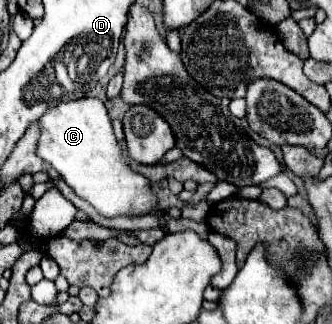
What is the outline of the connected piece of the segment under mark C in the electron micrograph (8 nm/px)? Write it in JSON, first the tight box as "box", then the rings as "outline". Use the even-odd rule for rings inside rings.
{"box":[38,97,156,217],"outline":[[[84,97],[54,105],[46,109],[46,113],[38,119],[38,127],[38,157],[50,163],[64,177],[64,181],[100,215],[118,217],[152,213],[156,195],[146,177],[134,173],[128,167],[124,149],[114,137],[106,105],[100,99]]]}

